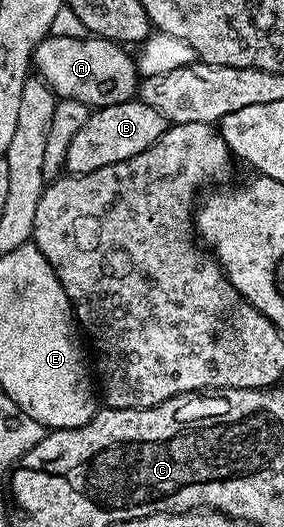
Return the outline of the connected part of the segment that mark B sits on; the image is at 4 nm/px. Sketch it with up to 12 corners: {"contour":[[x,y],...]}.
{"contour":[[140,101],[96,108],[71,137],[65,171],[95,173],[163,135]]}

